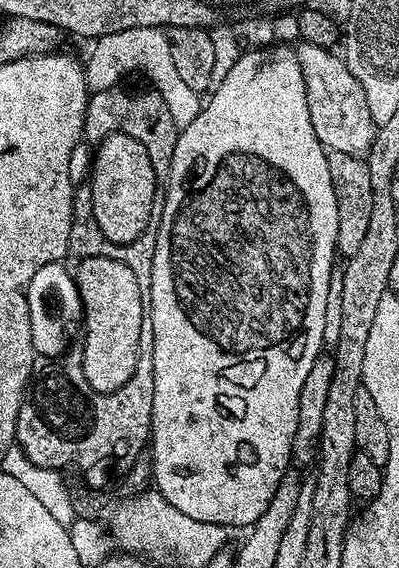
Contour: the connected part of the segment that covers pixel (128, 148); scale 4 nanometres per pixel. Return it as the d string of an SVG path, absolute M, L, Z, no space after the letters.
M111 133L108 137L102 138L94 146L95 162L91 165L91 206L93 215L97 219L97 227L105 239L109 239L118 245L133 245L138 241L139 236L148 232L150 223L153 221L153 214L157 209L157 193L155 188L160 188L160 178L156 177L153 171L153 163L149 163L149 151L140 143L139 139L132 133Z

